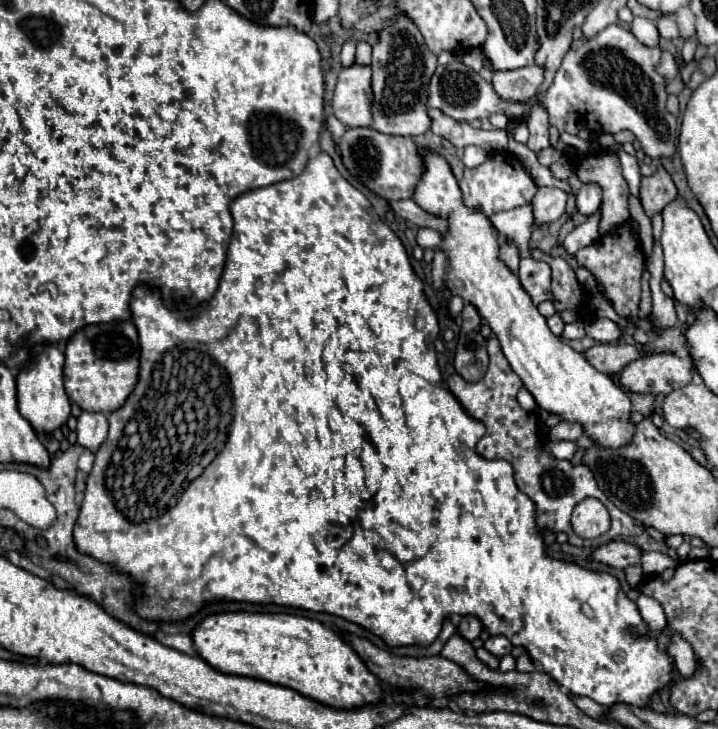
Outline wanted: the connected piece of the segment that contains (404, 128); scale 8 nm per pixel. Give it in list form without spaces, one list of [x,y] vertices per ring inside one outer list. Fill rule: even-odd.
[[[396,14],[388,26],[378,32],[378,42],[372,46],[372,128],[382,134],[394,136],[418,136],[430,130],[428,118],[428,84],[438,66],[436,54],[428,50],[422,42],[420,30],[406,18],[406,14]]]

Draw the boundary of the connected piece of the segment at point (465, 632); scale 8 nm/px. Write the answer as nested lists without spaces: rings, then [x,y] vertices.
[[[464,616],[462,622],[460,622],[460,634],[466,638],[466,640],[476,640],[478,634],[482,632],[482,622],[476,618],[476,616]]]

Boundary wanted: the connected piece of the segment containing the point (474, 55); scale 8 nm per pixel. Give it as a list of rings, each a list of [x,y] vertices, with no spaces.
[[[480,48],[468,50],[460,60],[464,60],[464,64],[466,64],[466,66],[474,68],[476,72],[480,72],[480,68],[482,68],[482,50],[480,50]]]

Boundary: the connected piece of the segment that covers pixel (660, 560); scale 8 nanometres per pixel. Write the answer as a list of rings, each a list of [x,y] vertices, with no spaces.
[[[642,552],[640,566],[644,570],[644,576],[660,576],[670,566],[670,560],[660,552]]]

